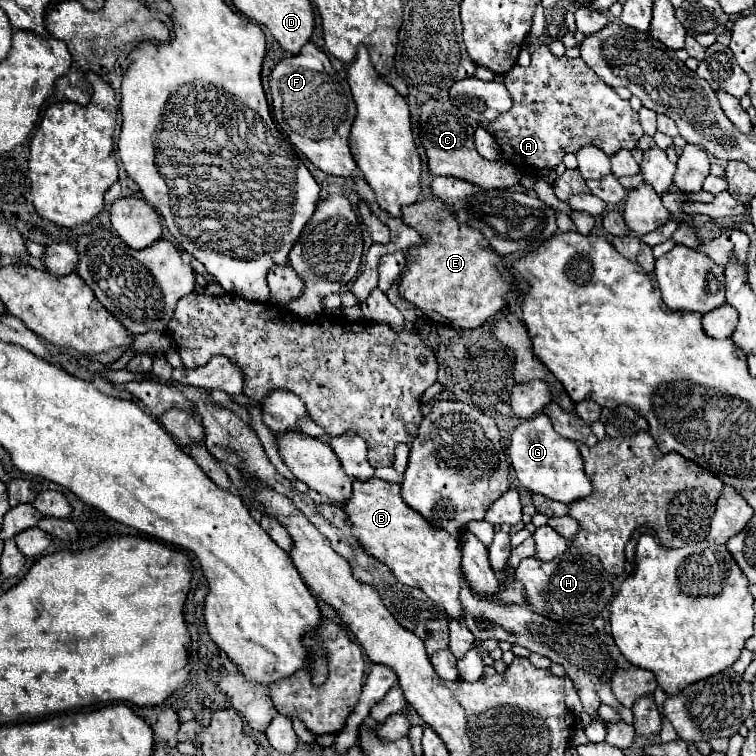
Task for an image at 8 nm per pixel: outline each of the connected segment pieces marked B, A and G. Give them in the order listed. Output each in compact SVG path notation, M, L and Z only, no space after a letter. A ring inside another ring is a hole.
M370 477L366 481L354 479L352 495L348 501L340 503L340 507L352 523L354 539L368 555L372 553L374 559L388 565L400 583L420 587L432 601L444 605L452 619L462 619L462 605L458 601L462 579L460 543L450 533L432 529L424 517L420 517L414 509L408 509L400 497L398 483L388 483L378 477Z
M538 45L530 65L516 65L504 83L514 101L512 109L496 121L482 121L480 127L496 139L504 159L518 166L521 173L554 169L566 153L576 153L584 145L594 145L606 155L620 149L632 151L644 135L630 103L622 101L580 57L554 57L546 45Z
M544 413L522 421L510 439L510 459L512 467L516 471L518 481L532 493L540 493L548 499L560 501L560 503L572 503L576 499L588 497L592 483L584 473L584 463L582 457L576 449L574 441L568 441L560 437L554 429L552 423Z

